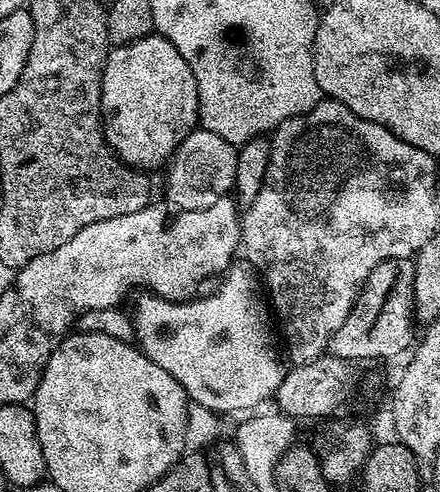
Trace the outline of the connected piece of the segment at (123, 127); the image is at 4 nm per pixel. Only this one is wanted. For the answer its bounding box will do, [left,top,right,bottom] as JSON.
[101,33,198,168]

